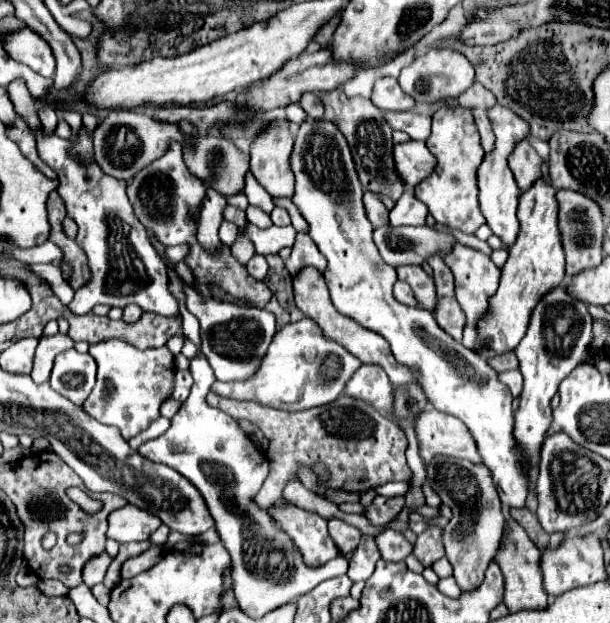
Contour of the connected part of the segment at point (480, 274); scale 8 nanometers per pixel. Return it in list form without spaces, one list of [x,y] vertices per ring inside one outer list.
[[[456,245],[454,251],[444,259],[446,265],[452,269],[454,273],[454,279],[456,279],[456,299],[460,303],[460,307],[464,309],[468,321],[466,321],[466,327],[464,327],[464,339],[462,343],[468,347],[468,349],[474,349],[474,337],[476,337],[476,319],[486,311],[488,307],[488,297],[494,295],[496,287],[498,287],[498,279],[500,279],[500,269],[490,261],[488,255],[476,251],[476,249],[470,249],[470,247],[464,247],[464,245]]]

